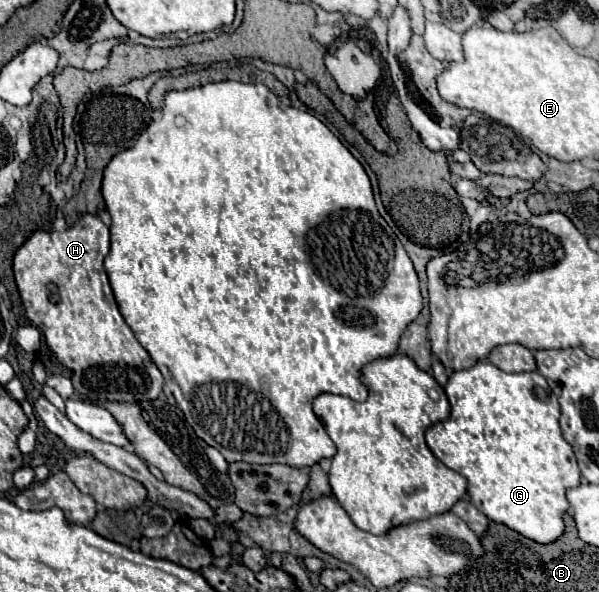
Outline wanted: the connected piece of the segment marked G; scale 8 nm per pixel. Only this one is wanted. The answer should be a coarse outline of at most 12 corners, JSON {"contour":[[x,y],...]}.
{"contour":[[490,362],[444,386],[432,454],[492,522],[564,534],[556,394]]}

